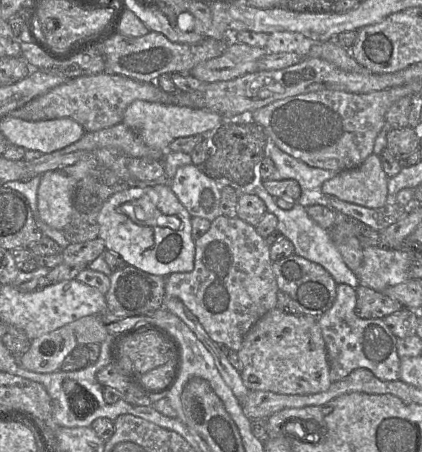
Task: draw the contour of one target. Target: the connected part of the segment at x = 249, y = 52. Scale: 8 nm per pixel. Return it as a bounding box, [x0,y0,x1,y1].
[190,40,266,83]

